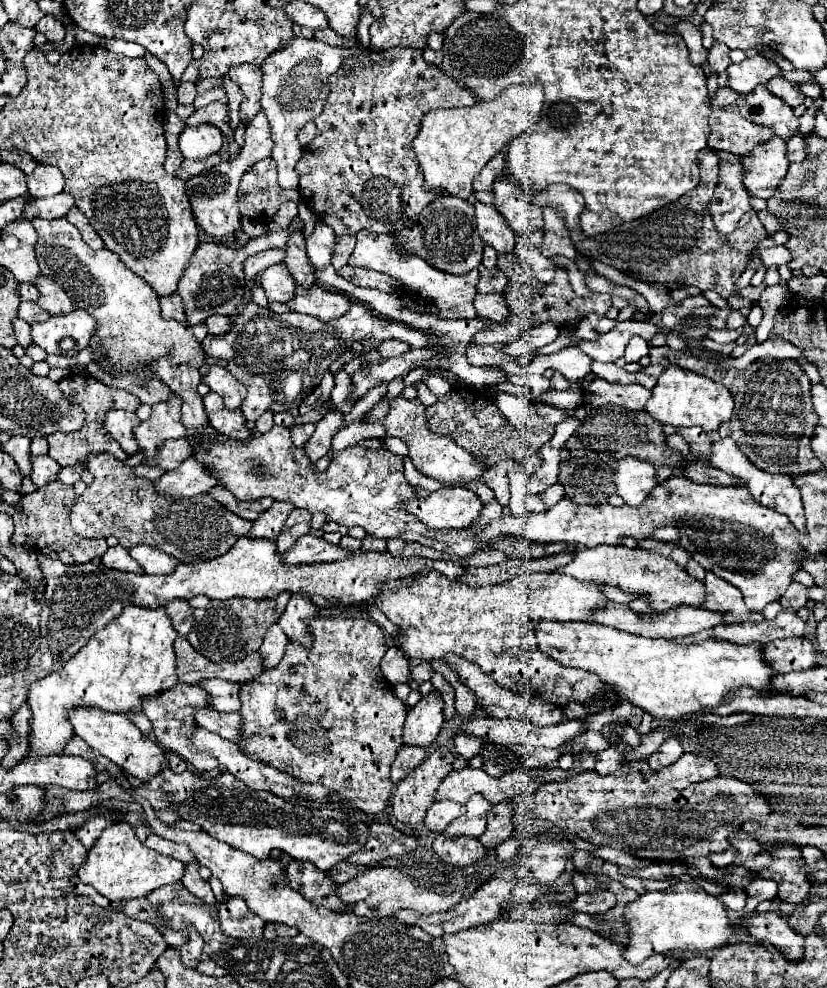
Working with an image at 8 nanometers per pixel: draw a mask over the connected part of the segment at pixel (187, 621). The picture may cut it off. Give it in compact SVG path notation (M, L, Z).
M170 601L166 605L166 613L180 637L186 637L192 629L194 617L190 615L190 605L186 601Z

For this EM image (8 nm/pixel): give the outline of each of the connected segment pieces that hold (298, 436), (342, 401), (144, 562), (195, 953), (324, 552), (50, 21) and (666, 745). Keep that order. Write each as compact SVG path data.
M314 423L294 425L294 427L290 427L290 431L292 431L292 441L294 441L296 445L306 445L308 439L310 439L310 435L314 433Z
M340 367L336 373L334 373L334 379L336 379L336 387L332 391L332 401L334 405L338 405L338 409L342 413L348 413L354 405L348 401L348 395L352 393L352 381L350 381L350 375L344 371L344 367Z
M136 545L136 549L130 549L130 555L150 575L170 575L170 573L174 573L174 569L178 565L178 559L174 559L172 555L162 553L154 547L146 547L146 545Z
M190 929L190 941L180 947L182 961L190 967L196 967L200 963L200 953L202 953L202 939L198 937L198 933L194 933L194 929Z
M304 535L282 555L282 563L284 565L330 563L330 561L340 561L342 557L348 557L348 555L352 553L346 549L340 549L340 545L330 545L324 539Z
M46 15L44 19L40 19L40 23L36 25L36 31L44 33L46 39L52 41L52 43L62 43L64 35L66 35L64 25L56 17L52 17L52 15Z
M670 737L670 739L666 739L666 741L662 743L662 747L658 749L658 753L654 753L654 755L650 757L648 765L650 765L652 771L660 771L660 769L672 765L674 761L678 761L682 753L684 753L684 751L682 751L682 743L680 743L678 739L674 739L674 737Z

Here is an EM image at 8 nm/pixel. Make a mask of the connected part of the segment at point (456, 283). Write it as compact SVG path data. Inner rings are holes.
M362 229L356 235L356 249L348 261L352 267L368 267L380 273L386 273L394 279L398 279L406 289L408 295L416 295L420 301L428 305L436 305L440 309L438 317L440 319L474 319L478 317L474 309L474 297L476 297L476 287L478 287L478 271L472 271L468 275L450 275L442 273L434 267L430 267L426 261L420 257L410 257L404 255L392 241L390 235L376 235L370 229Z

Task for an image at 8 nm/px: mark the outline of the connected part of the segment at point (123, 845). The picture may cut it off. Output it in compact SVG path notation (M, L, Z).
M120 821L102 831L102 835L92 845L88 859L82 863L78 877L82 883L92 885L100 895L104 895L110 901L122 901L122 899L134 899L134 897L146 897L154 889L176 883L184 877L184 865L180 861L162 857L154 853L154 849L142 845L136 837L134 827Z

